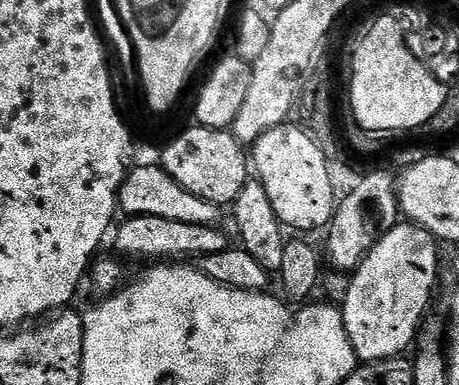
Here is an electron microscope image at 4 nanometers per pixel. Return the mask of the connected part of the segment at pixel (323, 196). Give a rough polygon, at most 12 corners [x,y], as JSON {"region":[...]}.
{"region":[[287,122],[251,147],[280,224],[325,229],[329,162]]}

